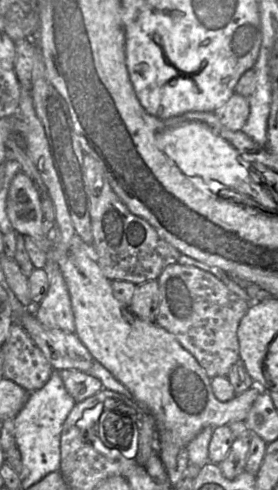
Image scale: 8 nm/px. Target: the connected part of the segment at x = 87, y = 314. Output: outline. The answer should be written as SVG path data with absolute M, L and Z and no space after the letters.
M77 233L74 234L71 246L68 249L68 251L64 254L62 258L59 259L58 265L60 268L60 271L63 275L63 278L65 280L70 300L71 300L71 306L72 311L74 315L74 323L75 323L75 334L79 338L79 340L82 342L82 344L87 348L87 350L91 353L94 360L98 361L102 366L104 366L113 376L116 378L120 383L122 383L132 394L132 396L141 403L142 406L144 406L149 413L152 414L152 416L155 419L156 427L159 432L167 433L171 440L178 445L179 447L186 446L205 428L211 427L219 427L223 425L228 425L233 422L244 422L253 403L261 393L262 389L259 386L253 386L249 388L248 390L244 391L240 395L235 395L233 399L231 399L228 402L221 402L219 401L211 388L211 379L207 376L205 370L198 364L196 359L187 351L185 350L179 342L176 340L176 338L167 332L162 327L158 326L155 322L147 322L144 321L138 317L136 317L134 314L131 313L131 311L128 308L128 305L124 305L120 301L118 301L112 292L112 286L111 281L107 279L101 268L99 267L95 257L93 254L91 254L91 246L87 245L83 240L77 235Z

